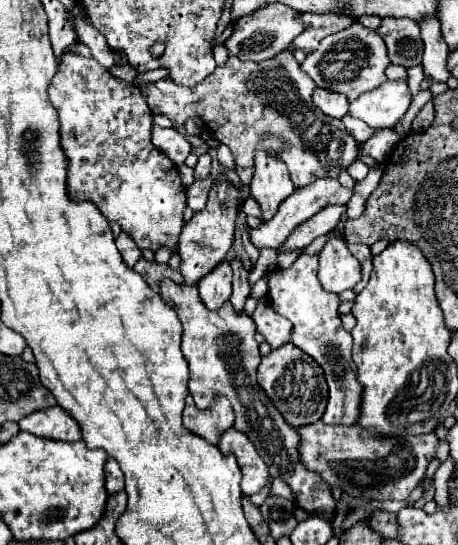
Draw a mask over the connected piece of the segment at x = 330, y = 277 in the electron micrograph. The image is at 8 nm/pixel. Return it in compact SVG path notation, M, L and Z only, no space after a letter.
M330 235L318 257L320 257L318 279L326 291L342 293L346 289L352 289L360 281L362 267L358 259L348 251L344 237Z

